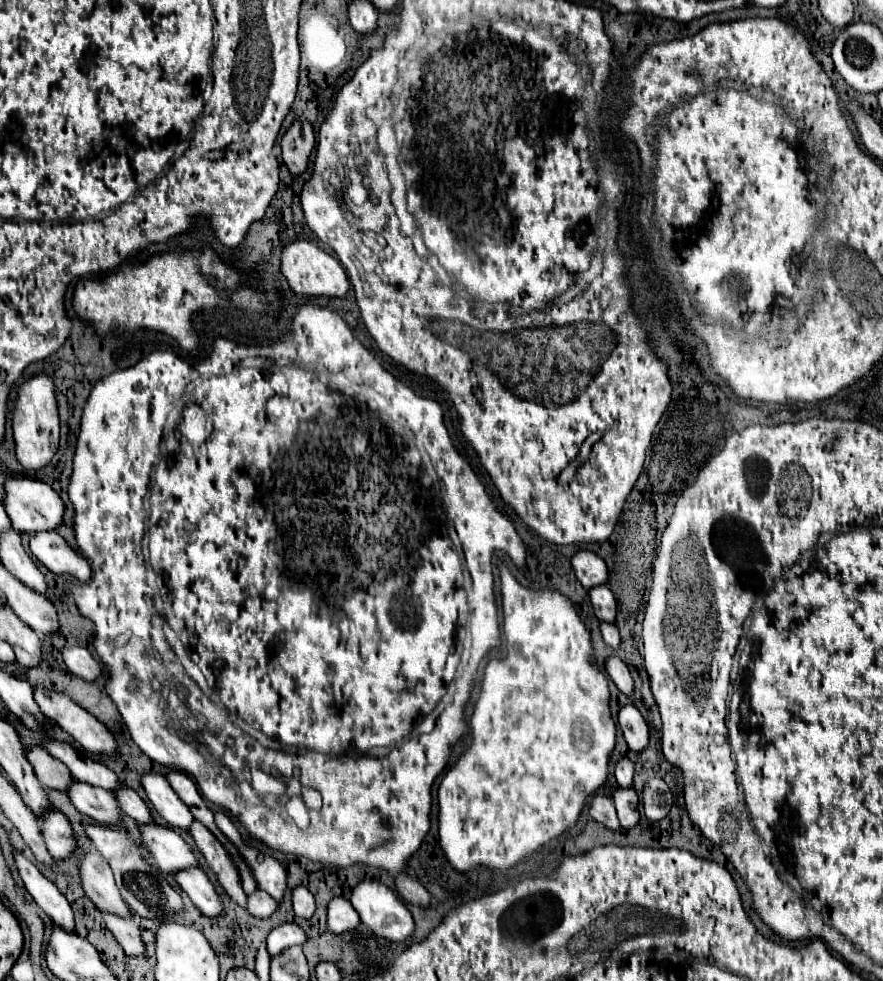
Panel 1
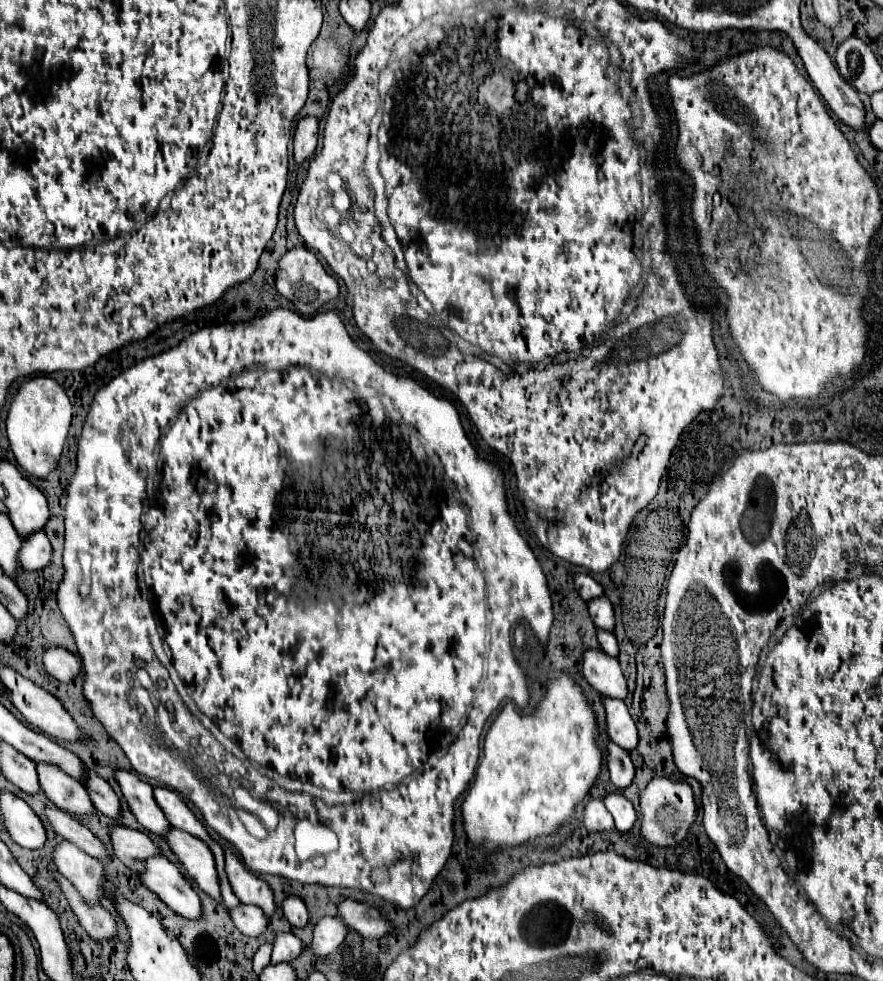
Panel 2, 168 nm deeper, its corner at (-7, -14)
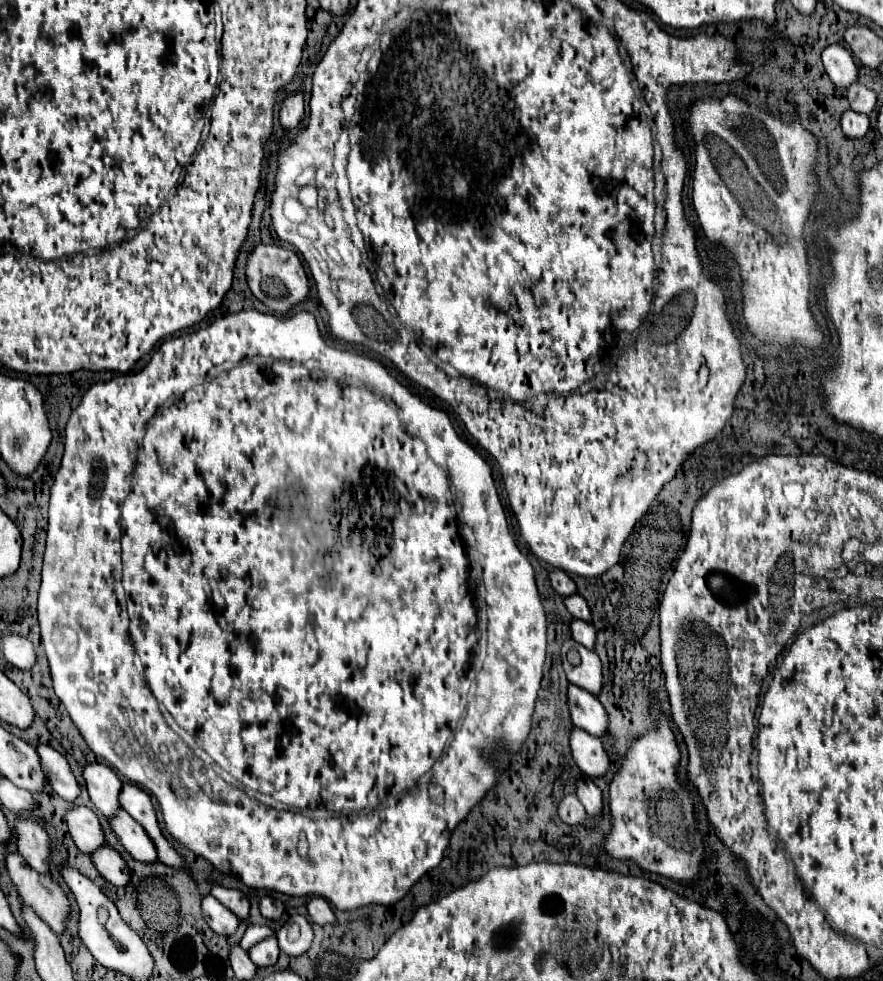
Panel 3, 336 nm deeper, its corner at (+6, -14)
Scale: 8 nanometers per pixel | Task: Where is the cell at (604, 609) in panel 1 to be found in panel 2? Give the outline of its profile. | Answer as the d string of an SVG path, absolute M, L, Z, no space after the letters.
M597 597L589 601L589 613L597 629L613 631L615 629L615 617L613 617L613 605L607 597Z

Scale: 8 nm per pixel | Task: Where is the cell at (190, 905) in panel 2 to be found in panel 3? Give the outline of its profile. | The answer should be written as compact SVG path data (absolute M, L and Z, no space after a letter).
M98 847L96 851L90 853L90 859L94 863L94 867L98 869L98 873L110 881L112 885L116 887L124 887L128 885L128 879L130 879L130 871L124 863L124 859L112 849L112 847Z

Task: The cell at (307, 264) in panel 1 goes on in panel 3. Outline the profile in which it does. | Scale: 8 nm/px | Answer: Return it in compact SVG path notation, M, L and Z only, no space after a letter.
M258 243L246 259L246 281L252 295L262 301L266 307L278 313L288 313L296 303L308 297L310 285L306 271L298 259L298 255L280 245L264 245Z

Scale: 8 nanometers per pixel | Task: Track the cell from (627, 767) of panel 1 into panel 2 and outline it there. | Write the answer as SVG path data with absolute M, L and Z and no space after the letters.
M615 743L607 745L609 757L607 757L607 767L611 773L611 781L617 789L625 789L631 785L633 777L635 777L635 767L629 759L629 753L621 747L617 747Z

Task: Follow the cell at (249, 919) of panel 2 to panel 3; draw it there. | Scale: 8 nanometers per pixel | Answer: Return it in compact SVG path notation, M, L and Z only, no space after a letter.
M206 895L202 899L202 917L214 933L224 935L224 937L234 935L240 923L240 919L232 915L232 911L228 911L224 905L220 905L212 895Z

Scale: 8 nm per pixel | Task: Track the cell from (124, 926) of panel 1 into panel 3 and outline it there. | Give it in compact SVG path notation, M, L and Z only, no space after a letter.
M6 853L4 865L20 899L26 901L26 905L32 907L56 935L62 935L64 921L72 911L64 891L50 877L44 879L42 873L28 867L18 853Z

